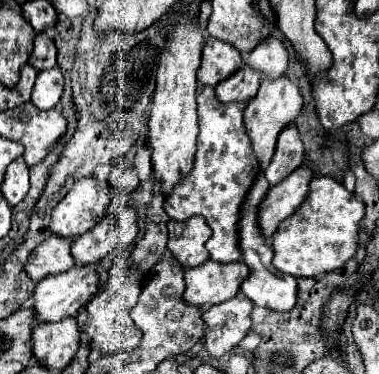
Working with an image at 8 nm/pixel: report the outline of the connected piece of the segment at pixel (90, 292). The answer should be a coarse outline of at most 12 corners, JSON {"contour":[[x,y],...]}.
{"contour":[[97,265],[41,279],[33,291],[37,321],[61,321],[87,305]]}

